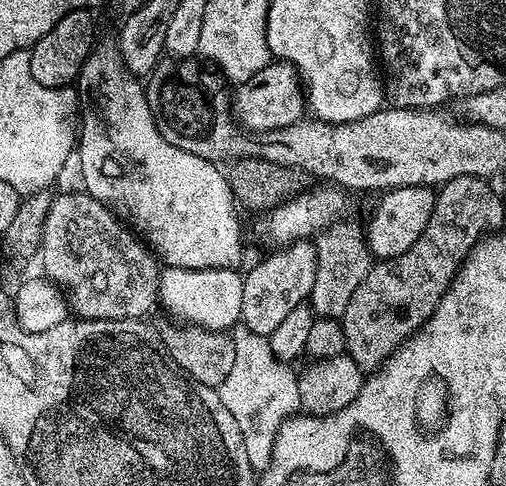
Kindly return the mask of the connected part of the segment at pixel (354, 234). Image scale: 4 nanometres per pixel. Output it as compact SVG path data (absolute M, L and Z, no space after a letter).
M339 220L317 237L318 259L316 260L316 284L308 299L311 309L318 318L341 319L352 300L352 292L360 288L364 276L368 276L372 265L370 247L361 225L353 226L347 220Z

